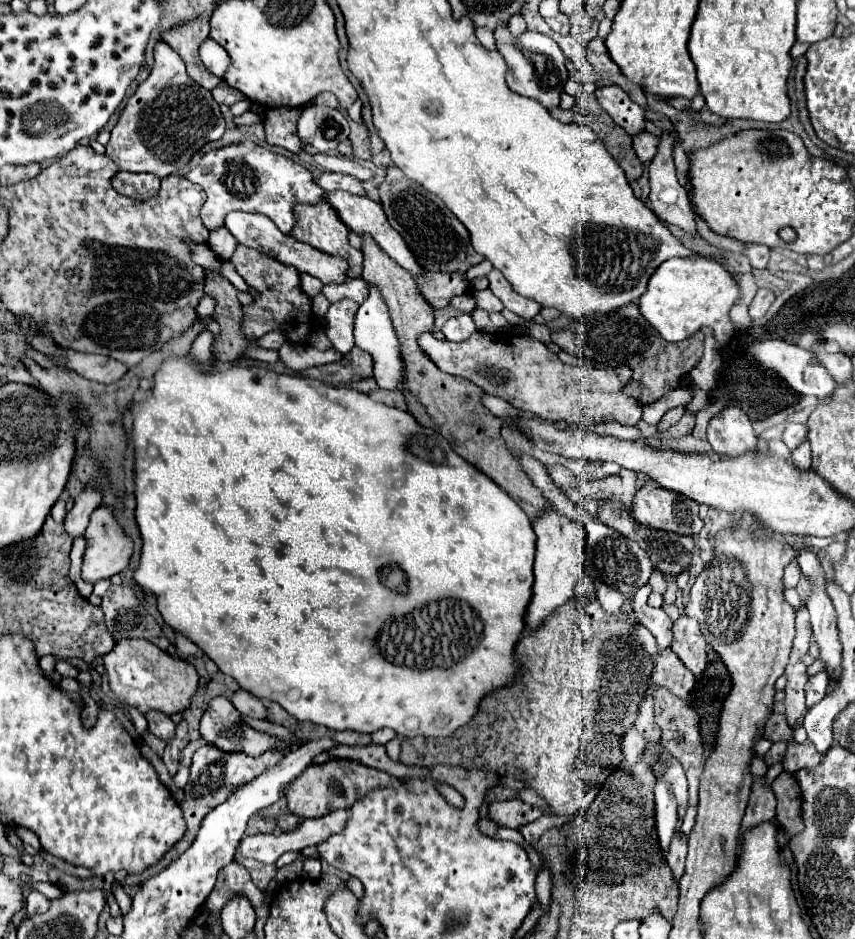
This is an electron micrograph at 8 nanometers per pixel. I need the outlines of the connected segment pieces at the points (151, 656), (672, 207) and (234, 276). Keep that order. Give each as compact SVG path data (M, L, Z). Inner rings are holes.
M120 640L114 650L104 656L104 666L112 692L142 714L148 710L160 710L168 716L182 712L190 706L190 698L198 688L198 672L192 664L172 658L148 640Z
M662 132L658 142L658 152L654 160L650 162L650 202L652 212L670 222L680 226L684 232L694 234L694 214L690 210L688 192L678 184L676 172L674 172L674 134Z
M222 260L222 272L220 272L222 276L226 276L234 286L236 286L236 290L242 290L242 292L248 292L248 288L246 288L246 282L242 280L242 276L234 270L234 266L230 264L230 260Z

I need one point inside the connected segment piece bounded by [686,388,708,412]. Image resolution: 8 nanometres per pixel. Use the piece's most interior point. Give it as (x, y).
(699, 401)

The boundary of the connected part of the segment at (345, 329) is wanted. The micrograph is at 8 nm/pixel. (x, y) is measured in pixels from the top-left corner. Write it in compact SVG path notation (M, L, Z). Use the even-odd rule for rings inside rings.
M340 300L336 304L330 306L326 320L328 320L328 338L332 340L332 346L346 354L352 350L354 346L354 336L352 336L352 328L354 328L354 316L356 316L358 304L352 300Z

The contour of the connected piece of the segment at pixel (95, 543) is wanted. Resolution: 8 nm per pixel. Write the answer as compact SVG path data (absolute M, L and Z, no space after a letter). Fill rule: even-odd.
M100 506L92 512L92 518L90 518L90 524L84 532L84 538L88 542L86 552L84 552L84 566L82 566L82 578L84 580L90 580L94 584L102 578L112 578L114 574L120 574L128 566L130 556L134 552L134 542L122 530L122 526L118 524L114 510L110 506Z

